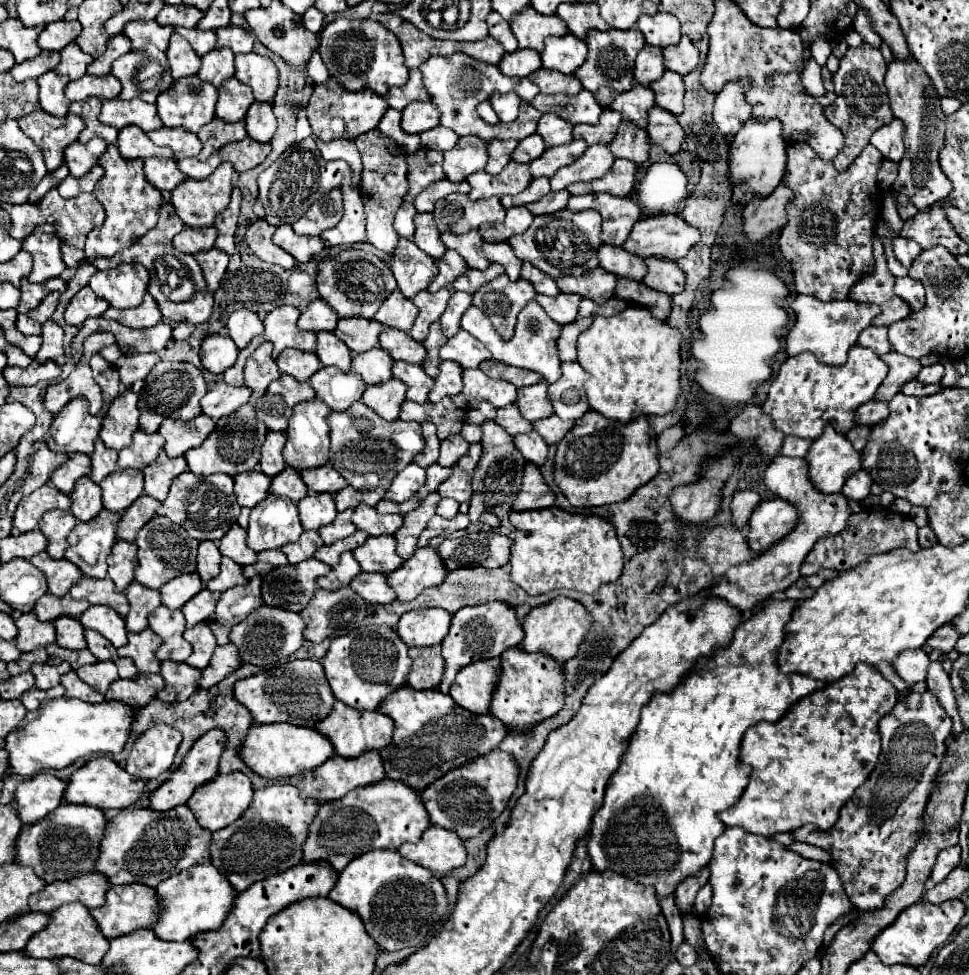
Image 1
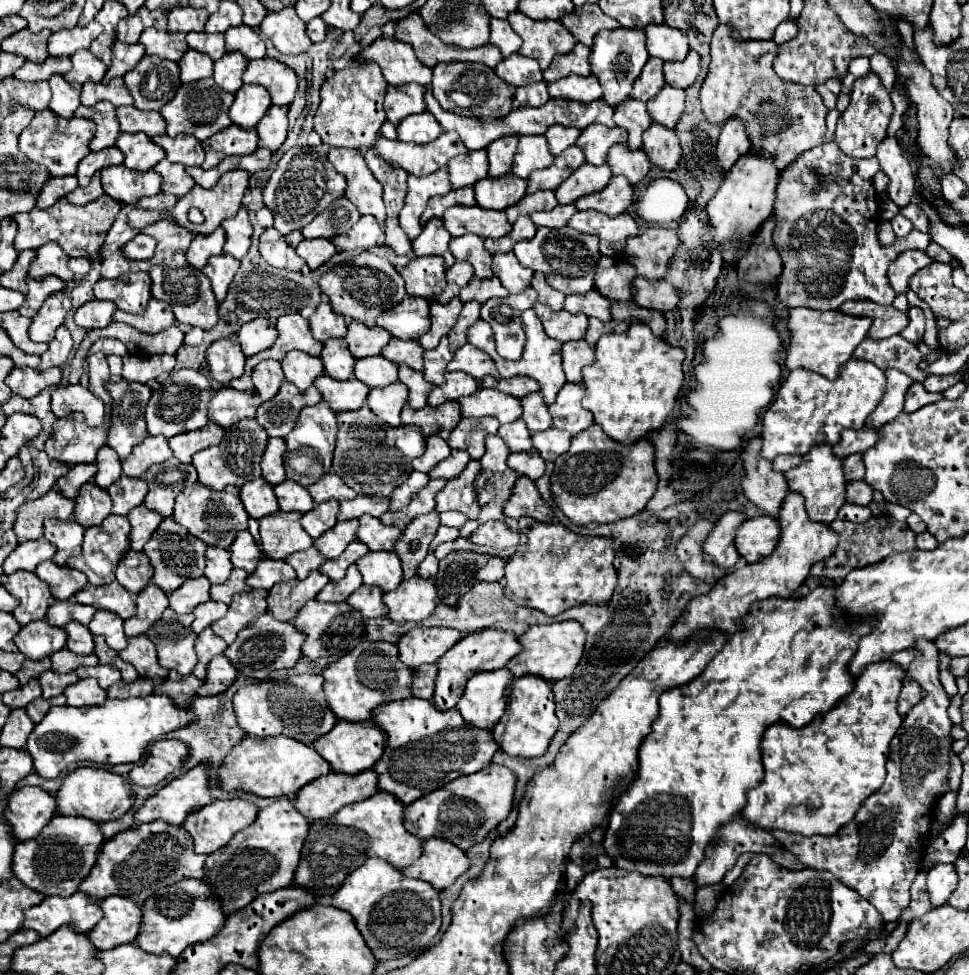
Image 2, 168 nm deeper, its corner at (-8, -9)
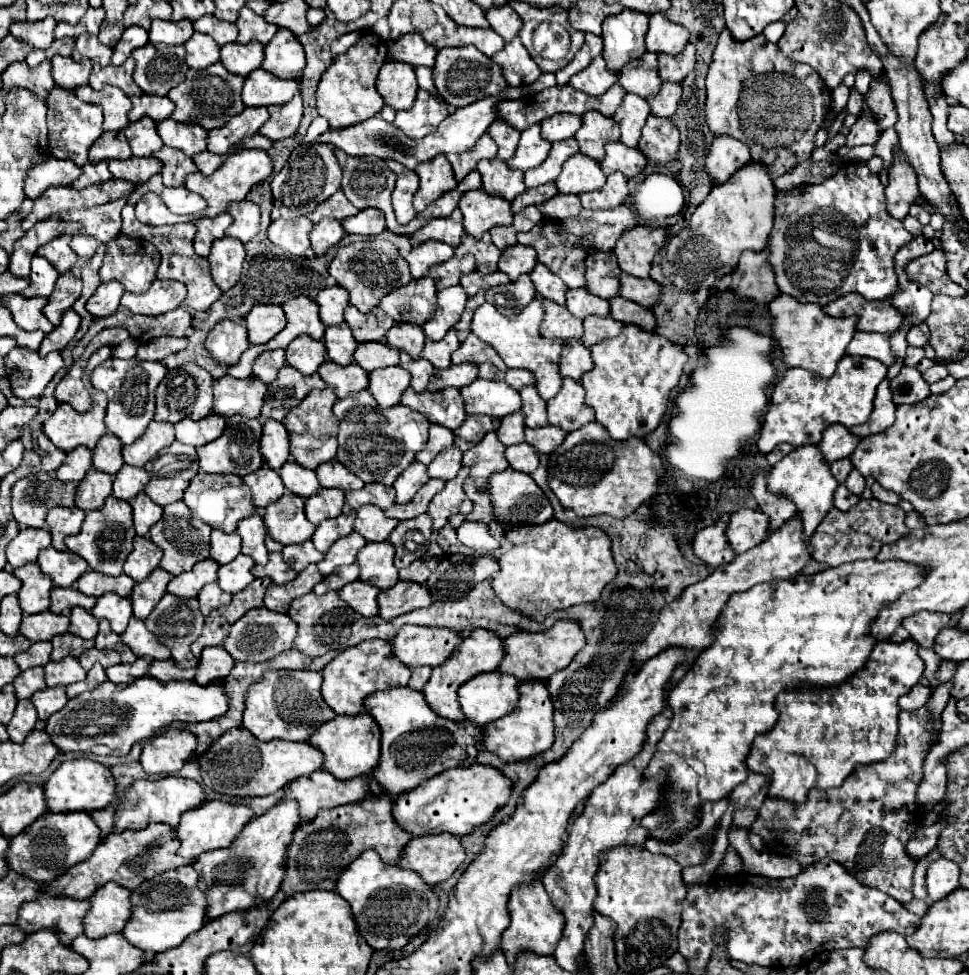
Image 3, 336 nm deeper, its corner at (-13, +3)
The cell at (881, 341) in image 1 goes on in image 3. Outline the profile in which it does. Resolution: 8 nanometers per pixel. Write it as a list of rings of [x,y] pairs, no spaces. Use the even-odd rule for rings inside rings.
[[[856,331],[850,345],[846,347],[848,355],[862,355],[862,357],[872,357],[882,361],[884,365],[894,365],[896,355],[890,345],[890,335],[886,333],[864,333]]]

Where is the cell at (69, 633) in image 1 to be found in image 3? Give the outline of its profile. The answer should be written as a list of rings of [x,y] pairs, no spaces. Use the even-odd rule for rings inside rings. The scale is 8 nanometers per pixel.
[[[74,607],[70,615],[70,633],[82,639],[94,639],[98,633],[98,619],[82,607]]]

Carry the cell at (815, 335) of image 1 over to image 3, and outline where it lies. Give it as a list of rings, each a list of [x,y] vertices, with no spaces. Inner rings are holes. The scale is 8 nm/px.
[[[778,295],[770,301],[770,313],[774,319],[774,337],[780,343],[784,361],[788,367],[804,367],[824,377],[830,377],[836,363],[846,351],[846,345],[856,333],[858,317],[830,317],[816,303],[800,303],[794,297]]]

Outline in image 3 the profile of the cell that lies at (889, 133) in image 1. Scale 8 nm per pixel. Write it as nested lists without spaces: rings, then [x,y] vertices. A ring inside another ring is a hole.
[[[898,149],[888,169],[888,187],[886,187],[888,213],[896,219],[904,219],[908,215],[910,205],[918,199],[920,193],[918,193],[918,181],[914,169],[910,167],[906,153]]]

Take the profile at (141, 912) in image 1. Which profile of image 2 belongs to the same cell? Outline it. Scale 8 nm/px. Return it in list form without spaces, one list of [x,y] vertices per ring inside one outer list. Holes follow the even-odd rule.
[[[107,897],[101,901],[103,919],[87,933],[97,951],[113,949],[123,943],[133,943],[141,925],[141,909],[127,897]]]

